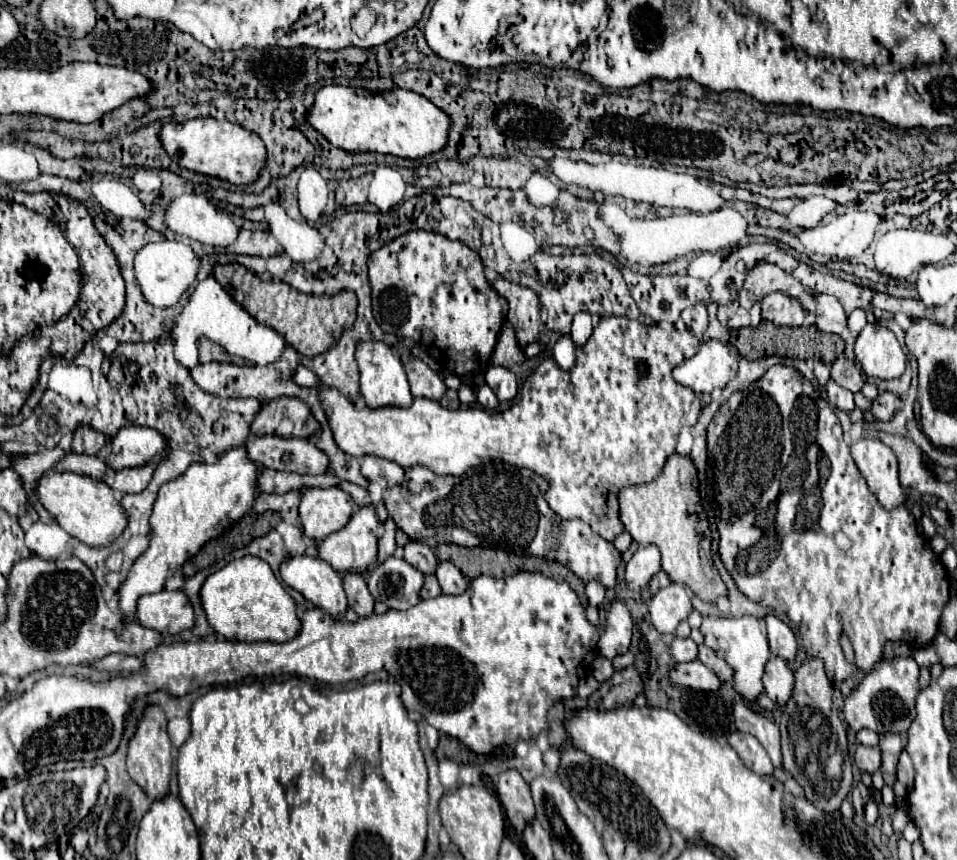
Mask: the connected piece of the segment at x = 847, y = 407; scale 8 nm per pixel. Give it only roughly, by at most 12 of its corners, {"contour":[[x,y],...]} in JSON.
{"contour":[[833,380],[827,382],[831,406],[851,412],[855,408],[853,392]]}

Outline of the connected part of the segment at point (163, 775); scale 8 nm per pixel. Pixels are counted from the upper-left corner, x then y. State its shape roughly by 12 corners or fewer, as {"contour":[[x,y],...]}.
{"contour":[[149,706],[127,752],[129,776],[151,802],[169,794],[167,718]]}

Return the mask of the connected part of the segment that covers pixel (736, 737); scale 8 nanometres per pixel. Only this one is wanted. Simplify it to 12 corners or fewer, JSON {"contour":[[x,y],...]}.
{"contour":[[745,732],[727,742],[757,774],[773,774],[767,750]]}

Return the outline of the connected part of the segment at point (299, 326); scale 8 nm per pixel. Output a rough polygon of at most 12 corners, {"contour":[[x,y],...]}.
{"contour":[[241,264],[213,276],[303,356],[355,322],[357,296],[303,294]]}

